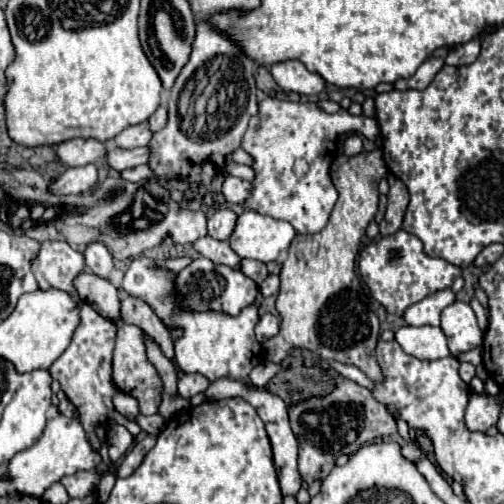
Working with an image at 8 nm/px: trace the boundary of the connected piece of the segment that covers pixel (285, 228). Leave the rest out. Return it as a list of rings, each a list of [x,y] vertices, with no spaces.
[[[245,211],[239,215],[229,243],[239,257],[269,263],[275,261],[281,251],[289,249],[293,237],[295,229],[291,223],[259,215],[257,211]]]

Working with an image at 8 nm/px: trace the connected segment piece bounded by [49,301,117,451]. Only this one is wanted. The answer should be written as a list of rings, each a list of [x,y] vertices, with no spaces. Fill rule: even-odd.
[[[79,301],[79,311],[81,311],[81,321],[73,333],[73,339],[71,339],[71,345],[63,351],[63,355],[49,367],[49,373],[53,379],[59,381],[61,385],[61,391],[67,395],[67,399],[75,405],[75,409],[79,411],[79,421],[85,429],[85,435],[87,435],[87,441],[91,443],[91,447],[95,451],[101,451],[101,441],[97,437],[97,427],[101,425],[107,425],[107,417],[111,411],[115,411],[115,405],[113,405],[113,395],[117,393],[117,387],[115,387],[115,381],[111,379],[113,375],[113,349],[115,349],[115,335],[117,335],[117,325],[111,321],[111,319],[105,319],[101,317],[89,303],[83,303]]]

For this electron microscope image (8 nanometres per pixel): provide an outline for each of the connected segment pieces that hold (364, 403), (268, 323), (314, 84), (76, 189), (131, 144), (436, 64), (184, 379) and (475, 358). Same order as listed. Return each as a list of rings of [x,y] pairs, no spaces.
[[[337,377],[337,387],[331,391],[331,395],[289,407],[289,417],[291,429],[299,441],[299,471],[307,485],[313,481],[323,481],[321,469],[333,469],[335,455],[349,455],[363,443],[383,435],[393,435],[397,431],[395,417],[387,411],[387,407],[383,407],[383,403],[379,403],[369,389],[345,377]]]
[[[271,313],[263,315],[263,317],[259,319],[257,327],[255,327],[255,333],[257,333],[257,339],[259,339],[259,341],[265,341],[265,339],[277,335],[277,333],[279,333],[279,321],[277,321],[277,317],[271,315]]]
[[[297,59],[273,63],[269,71],[277,85],[285,91],[293,91],[299,95],[317,95],[325,87],[325,81],[319,75],[309,73],[307,67]]]
[[[85,165],[85,167],[69,167],[65,169],[57,181],[53,183],[53,191],[59,195],[69,195],[69,193],[87,193],[97,185],[97,167]]]
[[[139,123],[133,127],[127,127],[115,137],[115,145],[121,149],[135,149],[135,147],[145,147],[151,139],[151,131],[147,123]]]
[[[431,57],[423,65],[419,65],[419,69],[413,77],[397,81],[395,87],[401,89],[401,91],[405,91],[405,89],[425,89],[433,81],[433,77],[437,75],[437,71],[441,67],[443,67],[443,59],[441,57]]]
[[[199,373],[181,375],[179,377],[179,395],[183,399],[191,399],[193,395],[203,393],[207,387],[209,387],[209,381],[203,375],[199,375]]]
[[[480,347],[474,348],[466,353],[455,356],[455,358],[460,362],[469,362],[475,366],[482,363],[482,349]]]

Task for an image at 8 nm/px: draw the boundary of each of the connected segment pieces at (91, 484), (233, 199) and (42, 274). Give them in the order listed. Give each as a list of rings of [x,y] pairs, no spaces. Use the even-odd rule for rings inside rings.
[[[107,469],[103,473],[97,473],[97,471],[79,471],[75,475],[69,475],[69,477],[63,477],[61,483],[65,485],[67,493],[71,499],[83,499],[87,497],[89,493],[93,493],[101,481],[101,477],[105,473],[117,473],[115,469]]]
[[[225,177],[223,181],[223,195],[227,199],[227,203],[233,205],[241,205],[247,201],[247,195],[251,195],[251,183],[243,181],[239,177]]]
[[[43,241],[39,255],[31,263],[31,271],[39,289],[61,289],[75,297],[77,291],[73,281],[75,275],[85,271],[85,259],[65,241]]]

